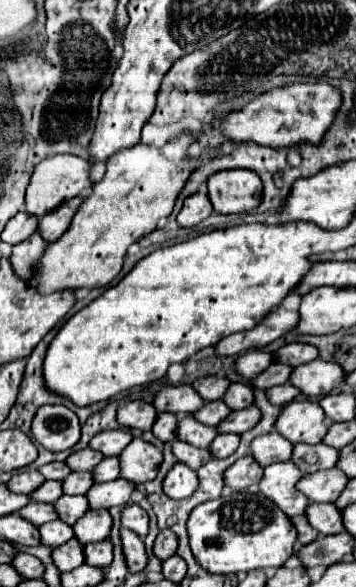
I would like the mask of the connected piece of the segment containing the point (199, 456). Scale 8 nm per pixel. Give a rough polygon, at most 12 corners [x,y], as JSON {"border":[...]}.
{"border":[[173,441],[173,453],[181,463],[197,471],[213,459],[209,449]]}

